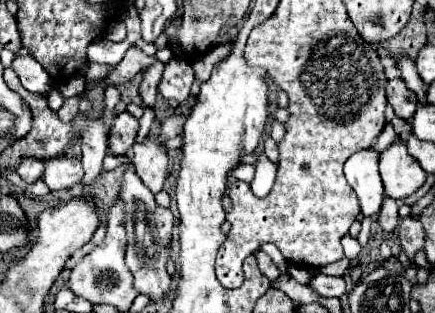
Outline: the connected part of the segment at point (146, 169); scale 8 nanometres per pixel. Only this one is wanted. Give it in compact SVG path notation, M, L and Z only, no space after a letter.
M161 119L153 121L153 127L145 141L133 145L133 167L141 181L153 191L159 193L163 189L163 181L167 175L167 147L159 141L161 135Z

